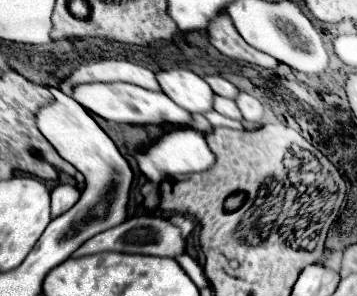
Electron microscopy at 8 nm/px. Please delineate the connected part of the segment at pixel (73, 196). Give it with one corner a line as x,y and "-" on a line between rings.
56,185
52,189
52,217
66,213
80,199
80,191
72,185

